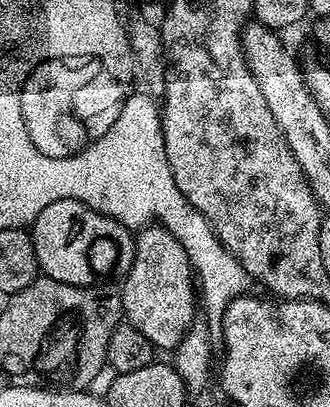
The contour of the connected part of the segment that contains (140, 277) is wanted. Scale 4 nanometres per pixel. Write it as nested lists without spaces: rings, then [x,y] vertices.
[[[145,225],[135,232],[134,238],[134,261],[127,275],[123,276],[124,287],[122,286],[120,291],[120,300],[124,302],[123,318],[131,323],[134,329],[138,329],[138,333],[142,333],[142,337],[146,337],[146,341],[150,341],[153,348],[175,349],[193,326],[192,317],[196,313],[198,295],[194,290],[192,263],[188,260],[184,246],[162,226]]]

